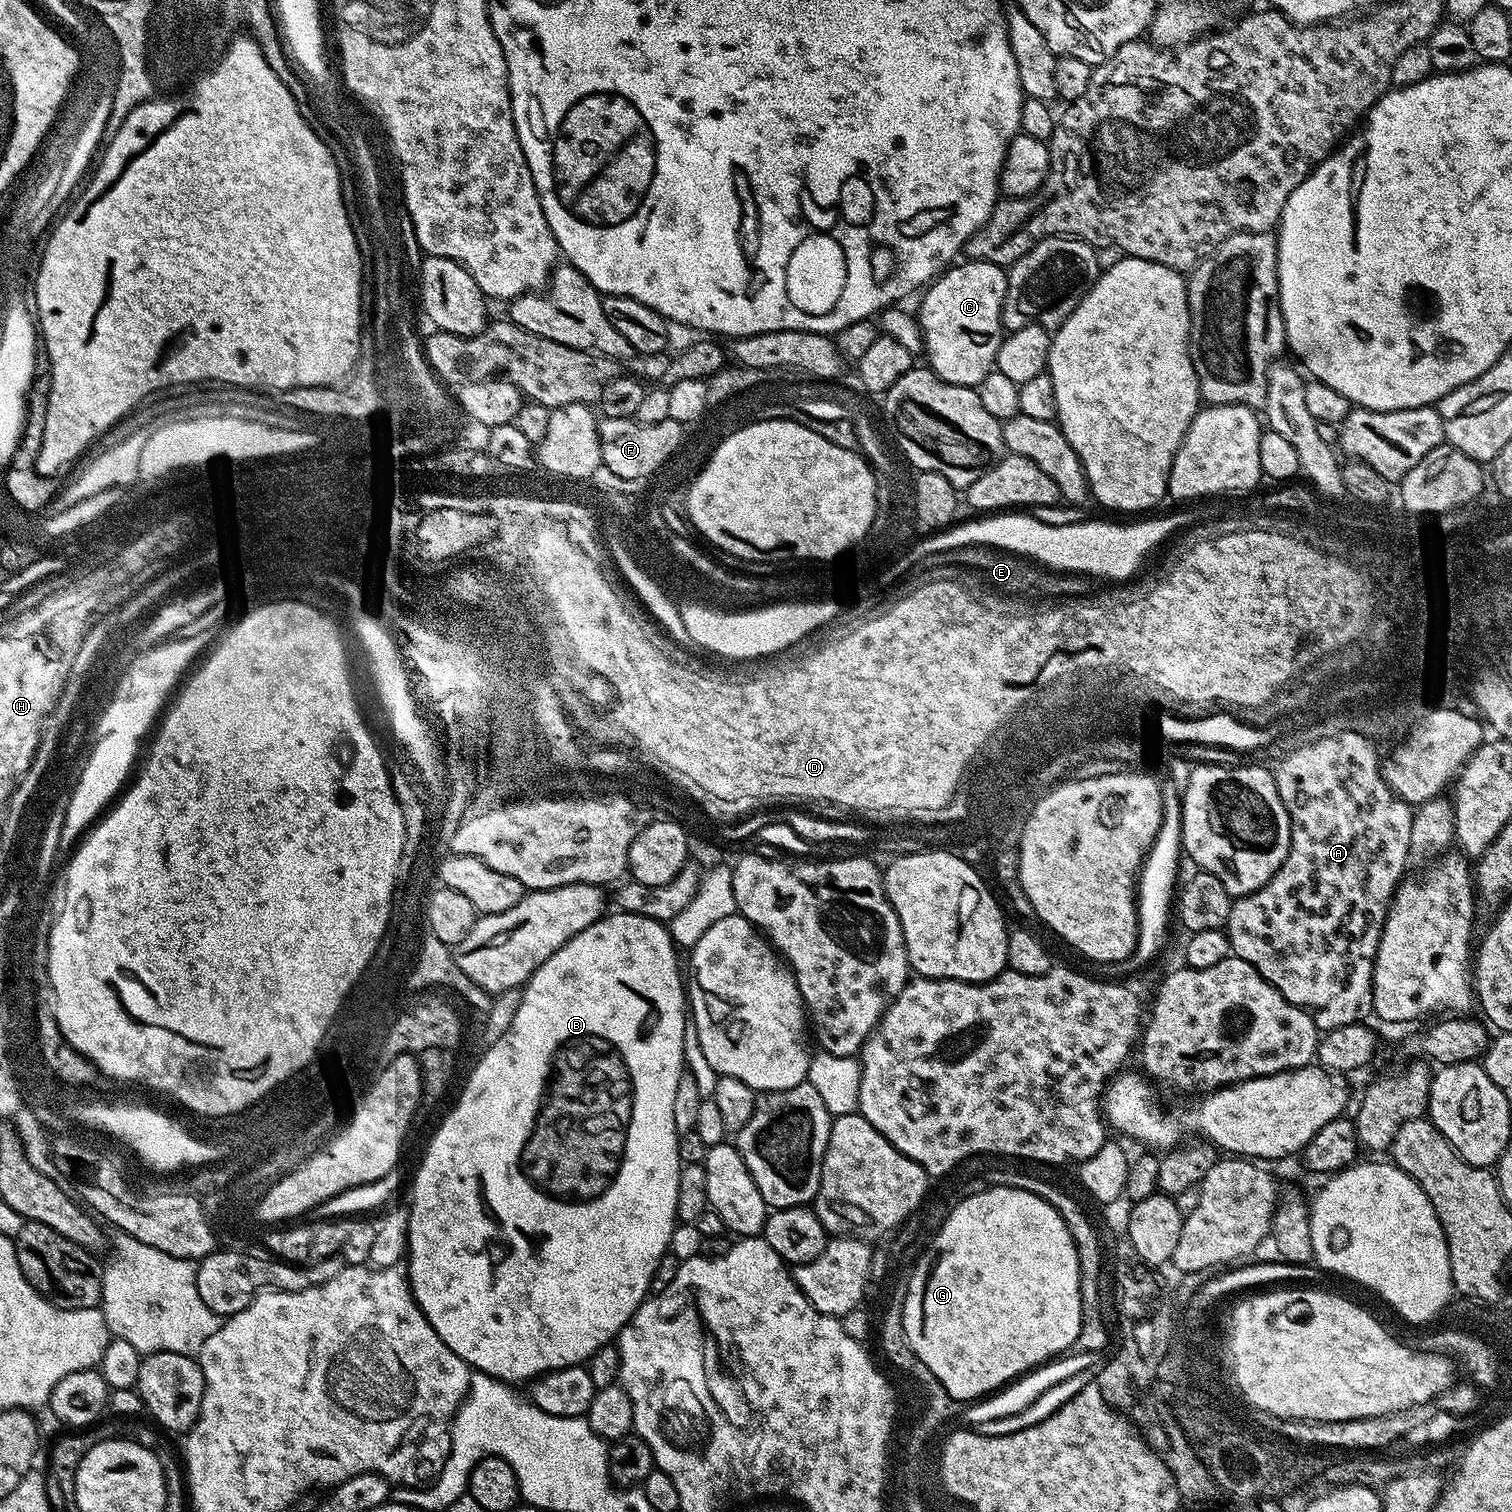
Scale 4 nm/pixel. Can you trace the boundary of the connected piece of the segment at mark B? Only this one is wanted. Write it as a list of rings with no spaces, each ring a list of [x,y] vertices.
[[[619,910],[605,915],[598,922],[594,922],[582,934],[570,938],[566,946],[562,946],[538,970],[528,979],[527,984],[523,985],[518,1014],[514,1014],[514,1022],[506,1034],[497,1044],[489,1044],[483,1050],[484,1057],[476,1064],[476,1069],[468,1076],[468,1081],[464,1084],[464,1089],[460,1092],[460,1097],[456,1100],[456,1105],[448,1112],[448,1117],[436,1128],[436,1133],[432,1136],[432,1141],[428,1144],[428,1149],[424,1152],[424,1157],[420,1160],[420,1169],[416,1172],[416,1181],[412,1184],[412,1204],[410,1203],[408,1242],[406,1253],[406,1275],[408,1284],[412,1288],[412,1297],[416,1299],[416,1304],[422,1310],[422,1314],[430,1322],[430,1326],[446,1342],[458,1358],[462,1358],[468,1364],[469,1369],[477,1372],[485,1372],[488,1376],[493,1376],[496,1380],[502,1380],[509,1386],[519,1386],[518,1384],[531,1382],[537,1376],[544,1375],[545,1372],[553,1372],[559,1368],[569,1368],[571,1364],[583,1365],[603,1344],[611,1344],[619,1337],[620,1331],[626,1326],[628,1319],[639,1310],[649,1295],[654,1270],[658,1266],[660,1257],[669,1251],[671,1242],[671,1232],[677,1226],[678,1219],[675,1212],[675,1202],[678,1200],[679,1174],[682,1167],[680,1160],[680,1144],[678,1133],[674,1126],[673,1103],[674,1094],[677,1091],[679,1078],[686,1072],[683,1056],[683,1028],[686,1021],[686,980],[680,976],[680,960],[676,944],[672,940],[672,935],[661,921],[654,918],[646,918],[638,914],[626,914]]]

